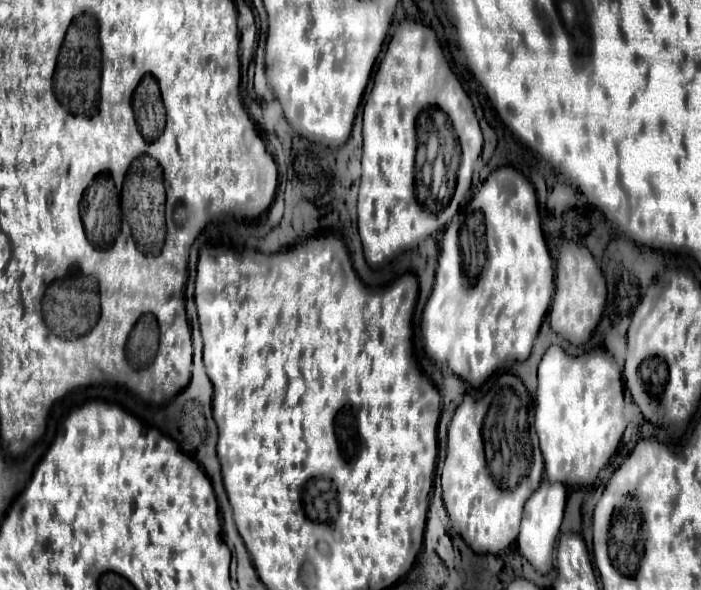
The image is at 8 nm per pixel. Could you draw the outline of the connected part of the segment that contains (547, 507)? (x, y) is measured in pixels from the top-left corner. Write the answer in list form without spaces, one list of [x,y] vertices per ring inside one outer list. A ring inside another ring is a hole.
[[[543,479],[539,489],[525,503],[521,533],[517,537],[517,549],[539,573],[547,573],[553,565],[553,547],[555,547],[555,539],[559,535],[559,527],[563,521],[567,493],[569,493],[569,487],[565,483],[551,483]]]

